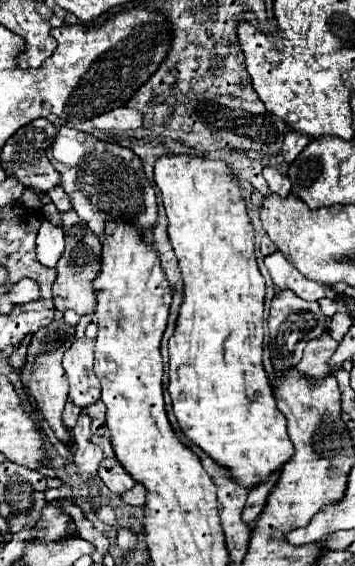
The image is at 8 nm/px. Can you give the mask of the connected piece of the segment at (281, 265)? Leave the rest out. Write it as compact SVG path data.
M275 252L275 254L267 256L265 266L267 266L277 290L291 290L303 300L321 300L325 296L325 286L319 282L311 282L303 274L299 274L299 270L295 270L283 258L283 254Z

